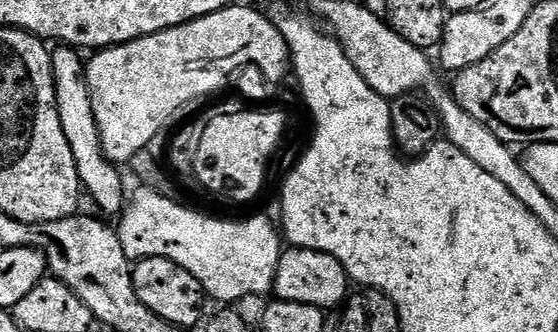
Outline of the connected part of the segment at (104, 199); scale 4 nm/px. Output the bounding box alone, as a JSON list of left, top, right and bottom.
[51,45,125,215]

